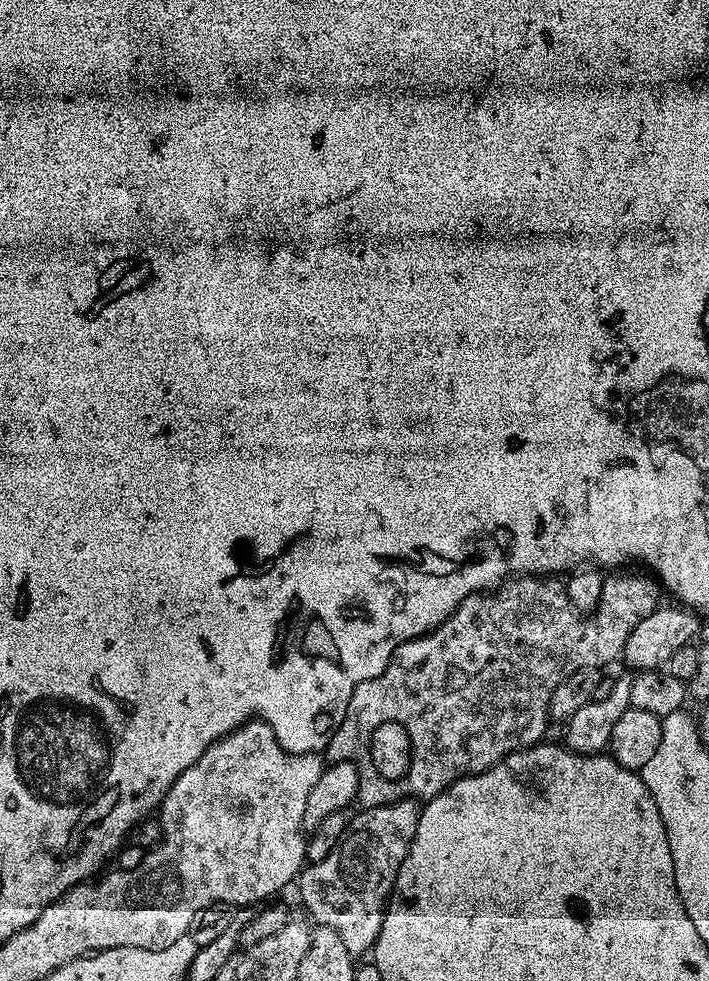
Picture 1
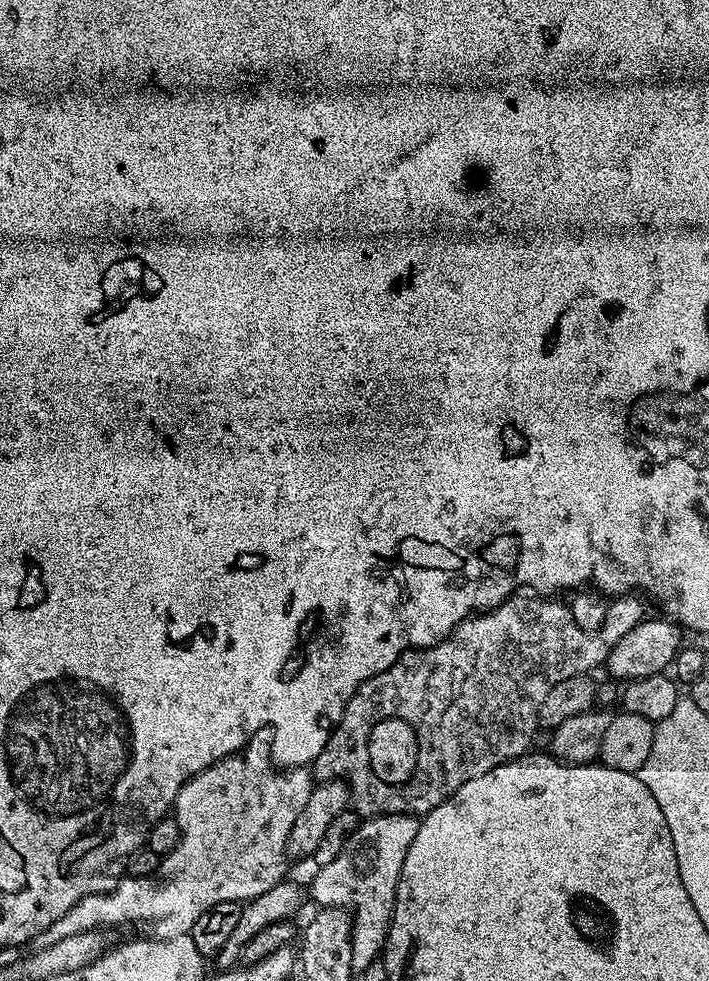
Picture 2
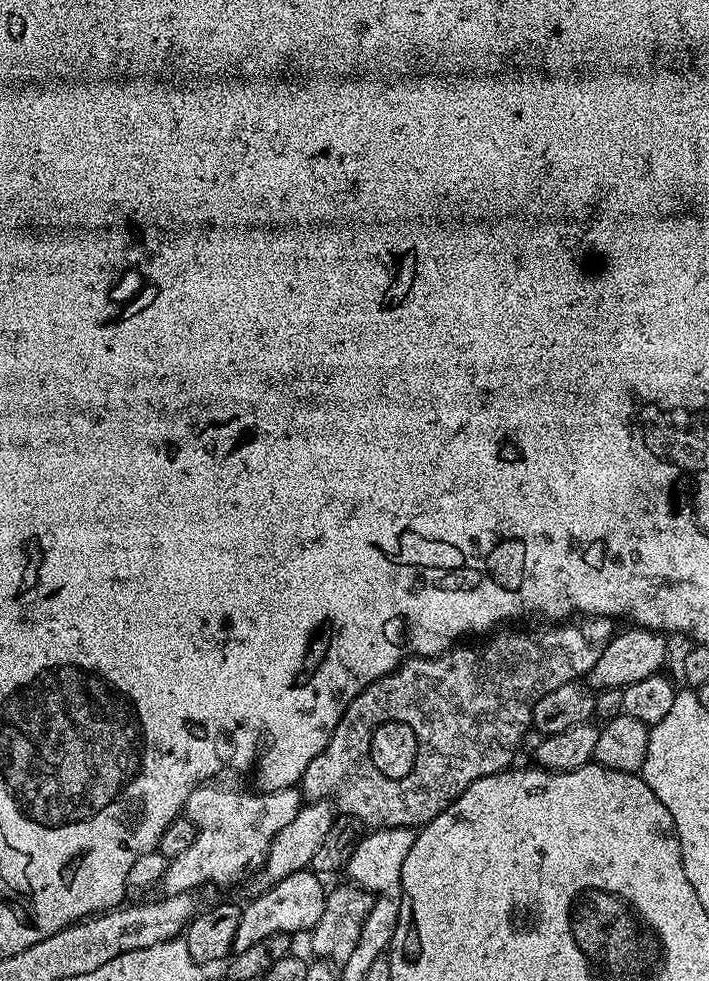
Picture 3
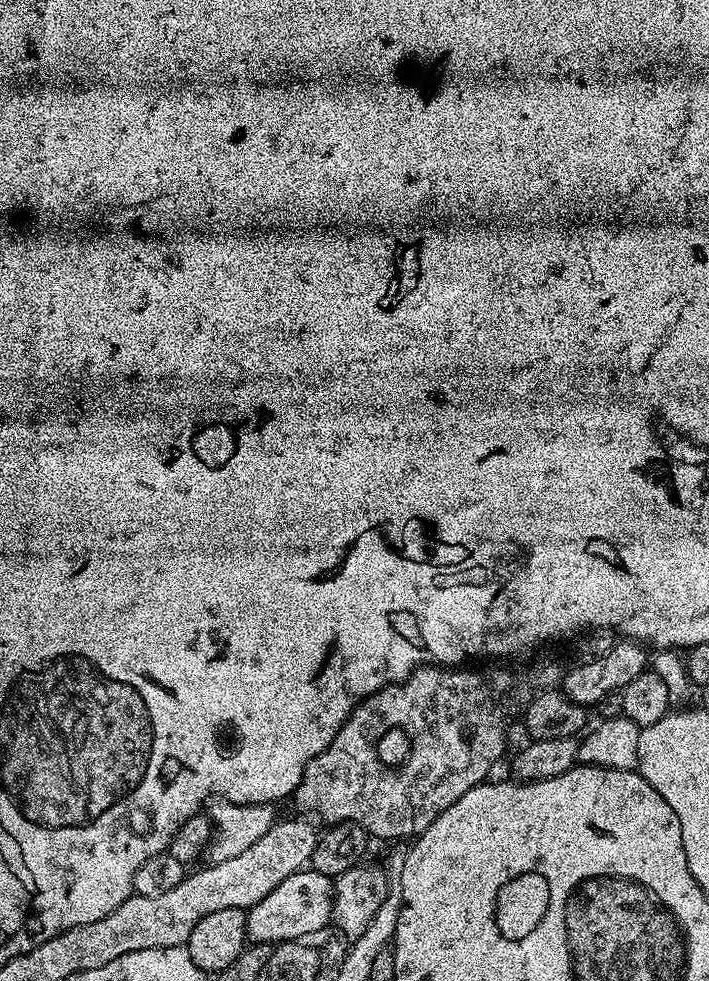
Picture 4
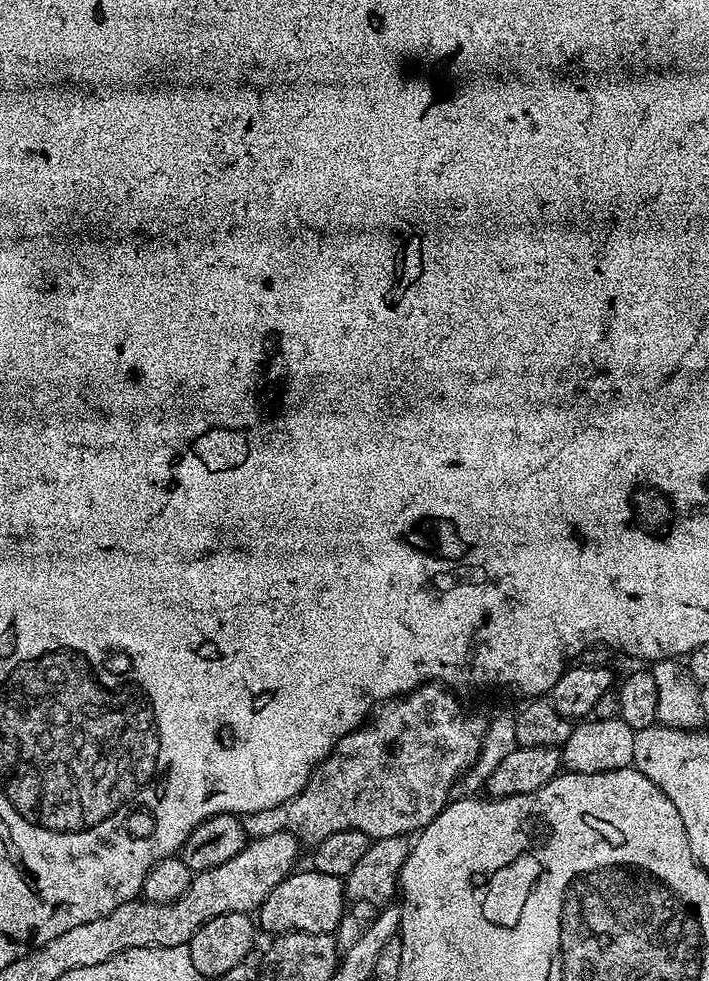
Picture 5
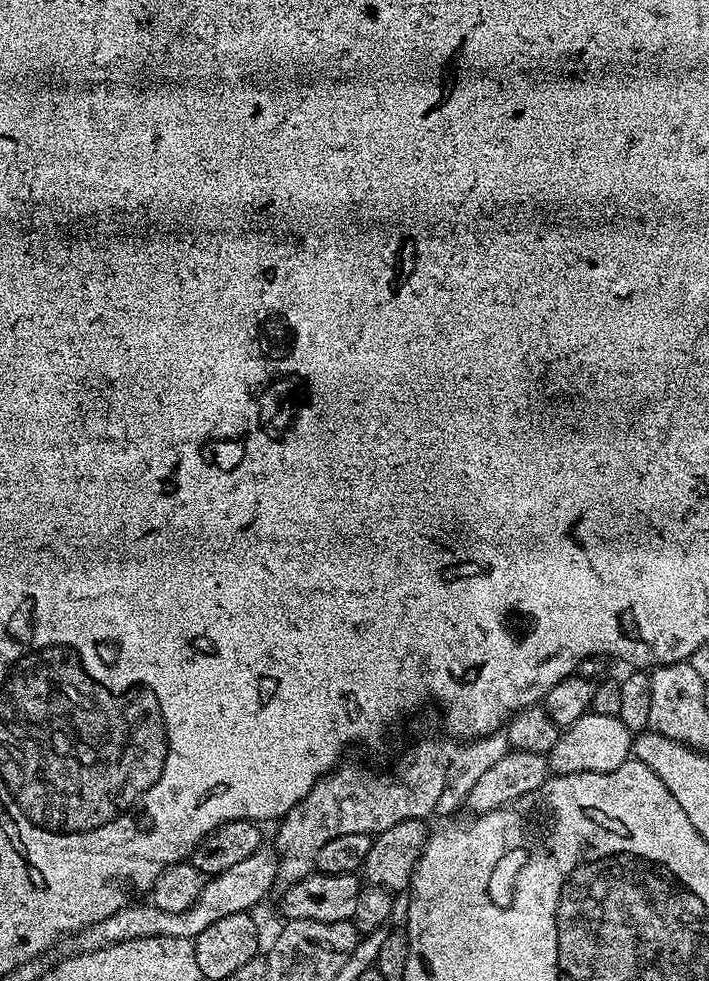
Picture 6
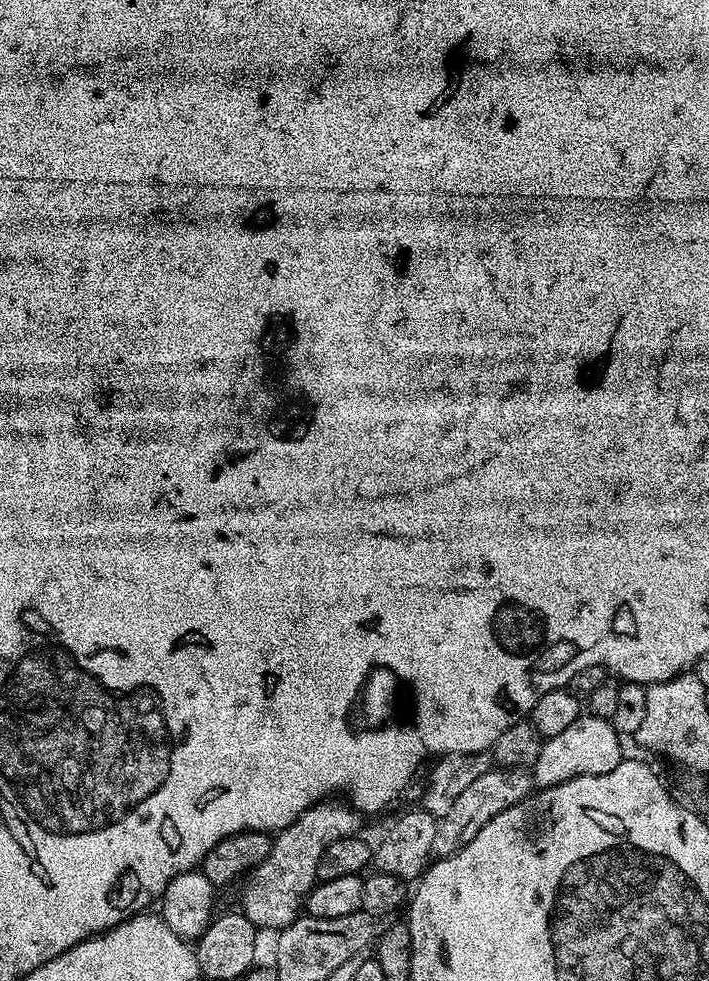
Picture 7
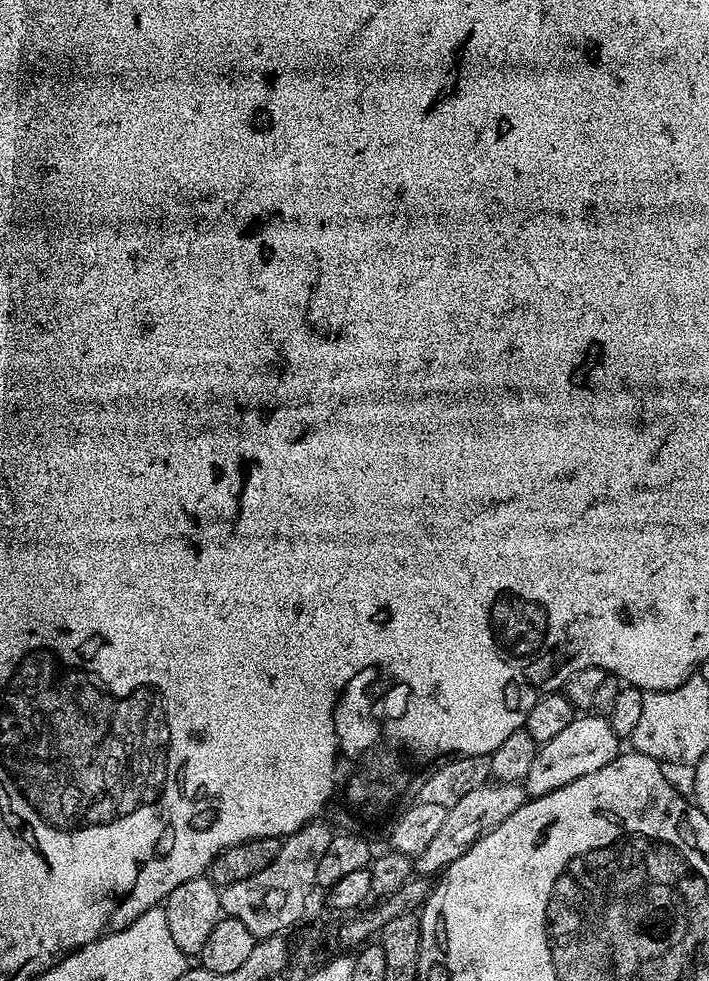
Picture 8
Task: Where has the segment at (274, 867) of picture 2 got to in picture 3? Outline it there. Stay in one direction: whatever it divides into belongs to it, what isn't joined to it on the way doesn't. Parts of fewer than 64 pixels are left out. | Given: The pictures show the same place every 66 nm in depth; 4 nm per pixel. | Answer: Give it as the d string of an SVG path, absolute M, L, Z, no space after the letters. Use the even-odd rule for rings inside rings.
M209 782L195 788L186 805L186 816L196 828L196 837L177 857L169 859L162 881L163 891L170 896L179 892L191 893L203 884L219 880L236 880L247 868L263 861L270 842L282 826L294 822L294 814L302 806L302 793L293 786L266 792L247 792L244 788L227 788L220 782Z

